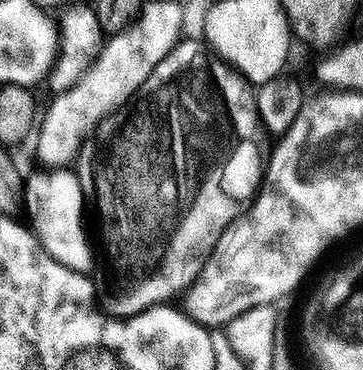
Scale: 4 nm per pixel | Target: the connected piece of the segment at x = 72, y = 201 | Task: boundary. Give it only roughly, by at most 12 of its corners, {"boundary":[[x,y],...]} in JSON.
{"boundary":[[67,169],[25,181],[33,231],[67,269],[94,262],[84,194]]}

